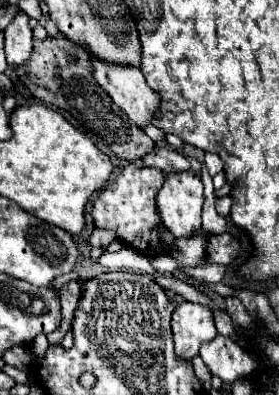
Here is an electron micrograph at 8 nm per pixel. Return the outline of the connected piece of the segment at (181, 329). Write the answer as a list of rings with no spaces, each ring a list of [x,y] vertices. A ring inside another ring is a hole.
[[[184,301],[172,313],[172,333],[174,347],[180,359],[192,359],[198,355],[202,343],[212,341],[216,333],[212,311],[204,305]]]

